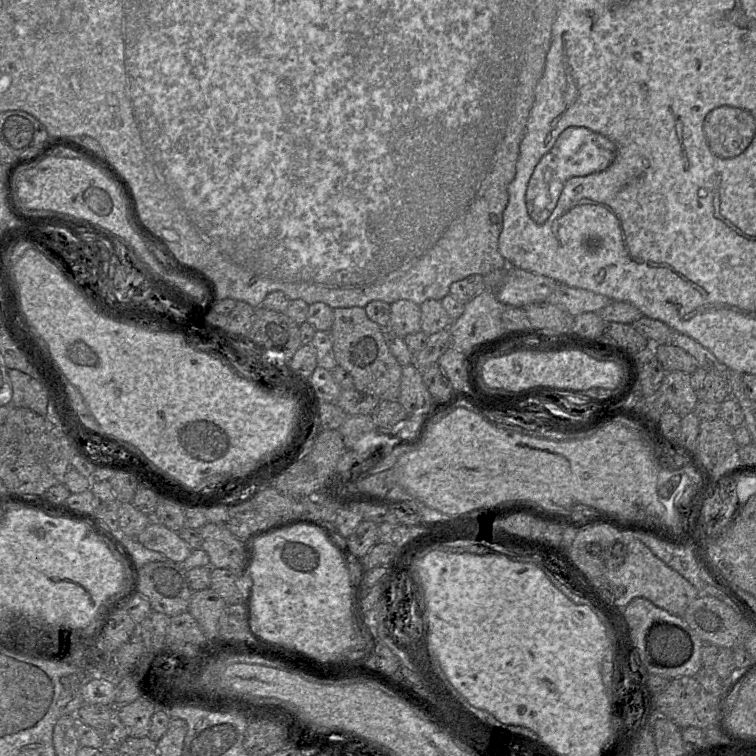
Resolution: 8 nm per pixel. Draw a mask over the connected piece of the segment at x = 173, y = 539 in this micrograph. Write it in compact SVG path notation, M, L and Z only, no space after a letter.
M153 519L136 537L136 540L147 549L162 553L168 560L175 563L182 563L192 551L177 532Z

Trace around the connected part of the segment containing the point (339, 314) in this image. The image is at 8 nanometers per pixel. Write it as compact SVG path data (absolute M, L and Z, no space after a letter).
M364 307L335 308L333 313L334 321L329 332L337 365L352 376L358 391L380 400L398 401L402 366L386 343L384 328L367 316Z

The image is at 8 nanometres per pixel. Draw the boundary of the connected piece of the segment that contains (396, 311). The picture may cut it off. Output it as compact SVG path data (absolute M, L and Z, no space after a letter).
M406 299L391 303L389 327L400 337L419 332L421 330L420 305Z

